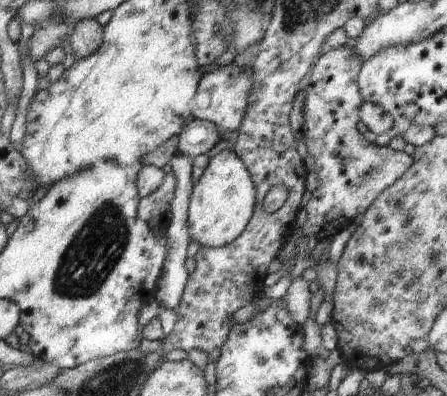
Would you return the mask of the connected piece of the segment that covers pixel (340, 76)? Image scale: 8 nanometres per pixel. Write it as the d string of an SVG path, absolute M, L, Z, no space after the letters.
M349 44L328 51L317 59L309 75L309 85L303 89L302 137L319 178L319 187L305 208L307 219L299 228L305 239L310 235L319 239L335 237L337 231L333 228L341 217L353 219L363 215L377 195L393 185L413 163L411 155L371 143L357 130L359 108L364 102L357 85L362 63Z

